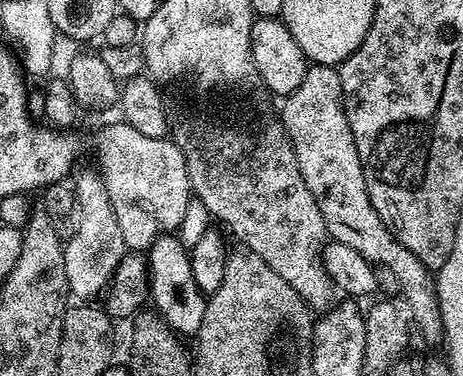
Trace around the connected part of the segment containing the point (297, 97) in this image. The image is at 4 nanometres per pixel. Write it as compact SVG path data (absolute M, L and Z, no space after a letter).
M311 64L305 78L301 78L301 86L289 93L282 104L283 128L295 151L301 178L305 178L309 194L313 194L317 210L321 210L321 218L325 218L328 237L345 246L353 246L353 250L357 250L357 254L361 254L361 258L365 258L373 266L393 270L401 295L407 299L406 307L417 332L419 327L420 334L429 343L442 345L445 340L443 318L439 309L437 280L432 269L425 267L417 254L405 250L405 246L397 242L397 238L387 229L381 214L377 214L373 202L367 197L361 158L353 142L353 130L349 130L349 118L343 109L338 67Z

